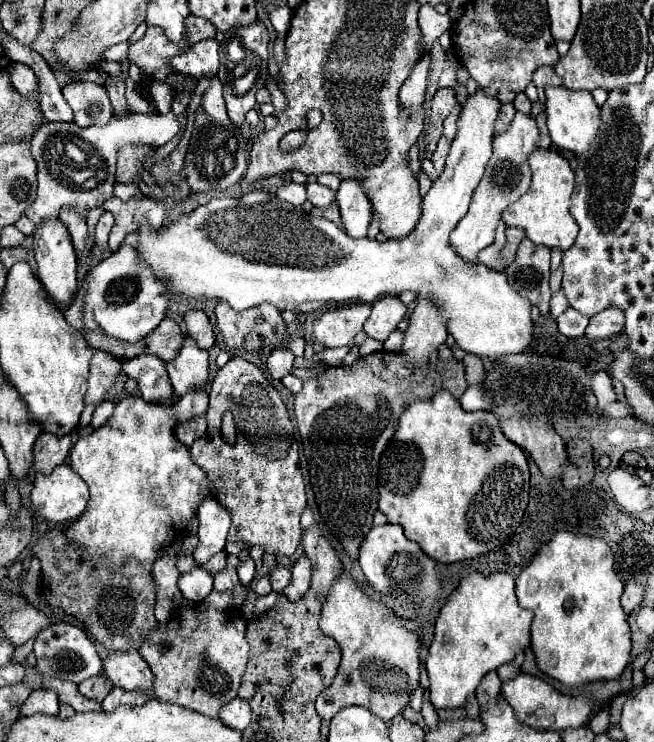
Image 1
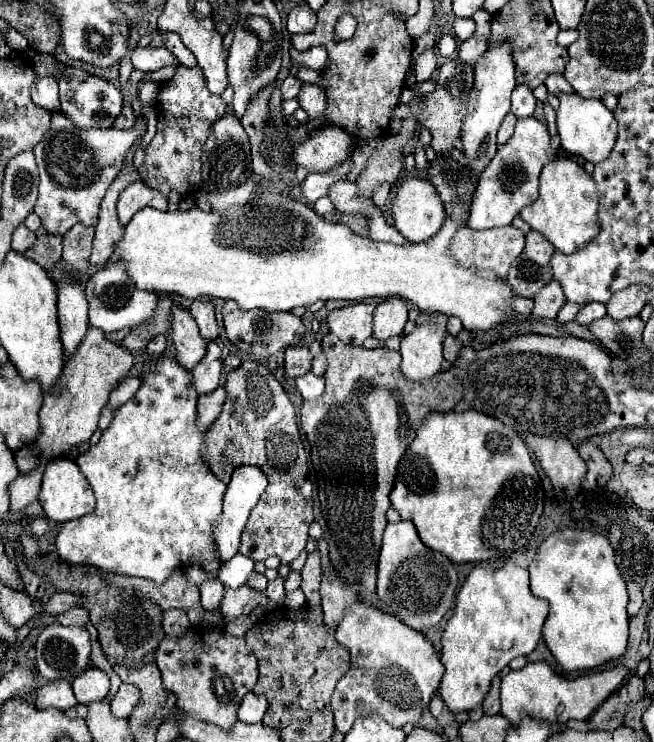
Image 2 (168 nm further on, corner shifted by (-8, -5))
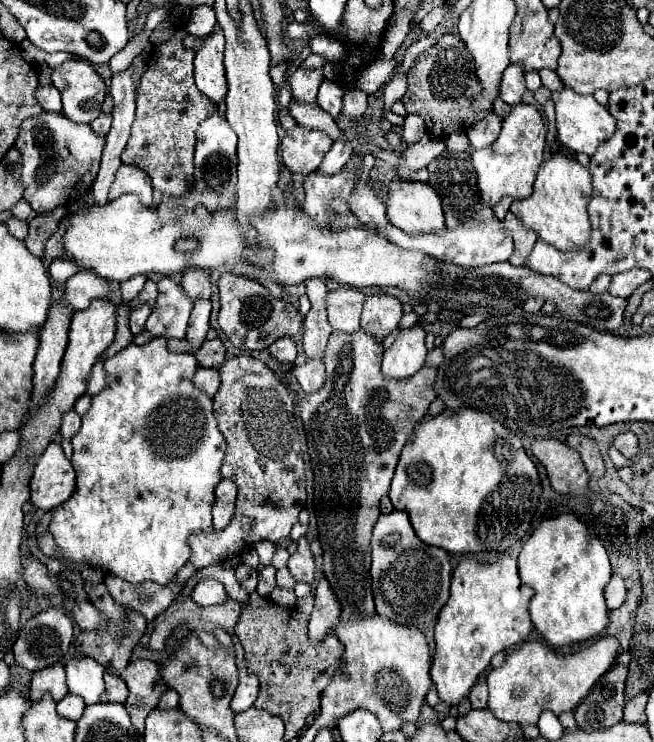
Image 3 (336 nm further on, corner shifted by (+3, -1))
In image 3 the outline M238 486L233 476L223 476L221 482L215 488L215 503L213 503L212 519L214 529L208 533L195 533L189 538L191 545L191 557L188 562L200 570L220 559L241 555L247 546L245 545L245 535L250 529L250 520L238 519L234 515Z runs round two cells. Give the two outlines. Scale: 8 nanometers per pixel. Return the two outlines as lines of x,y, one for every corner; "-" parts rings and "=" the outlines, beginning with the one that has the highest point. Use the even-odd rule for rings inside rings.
223,476
215,488
212,519
217,532
225,530
233,519
236,507
238,486
233,476
=
234,515
221,532
212,529
208,533
192,534
189,538
191,557
188,562
200,570
225,557
241,555
247,548
244,538
249,529
250,520
238,519

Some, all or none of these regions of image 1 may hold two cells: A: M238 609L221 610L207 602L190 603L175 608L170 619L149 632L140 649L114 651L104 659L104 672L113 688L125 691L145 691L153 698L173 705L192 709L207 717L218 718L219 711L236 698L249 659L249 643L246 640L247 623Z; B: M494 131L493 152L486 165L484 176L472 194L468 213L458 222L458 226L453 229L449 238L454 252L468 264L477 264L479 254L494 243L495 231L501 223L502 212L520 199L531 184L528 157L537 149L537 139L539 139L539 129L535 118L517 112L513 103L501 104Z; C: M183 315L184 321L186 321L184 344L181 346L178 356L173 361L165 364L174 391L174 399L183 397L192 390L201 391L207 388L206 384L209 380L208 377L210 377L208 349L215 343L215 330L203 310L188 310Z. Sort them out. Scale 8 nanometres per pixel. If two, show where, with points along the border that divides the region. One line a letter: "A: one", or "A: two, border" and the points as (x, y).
A: two, border (137, 649), (153, 675), (151, 693)
B: two, border (516, 111), (506, 130), (495, 134)
C: two, border (186, 335), (200, 348), (207, 351)

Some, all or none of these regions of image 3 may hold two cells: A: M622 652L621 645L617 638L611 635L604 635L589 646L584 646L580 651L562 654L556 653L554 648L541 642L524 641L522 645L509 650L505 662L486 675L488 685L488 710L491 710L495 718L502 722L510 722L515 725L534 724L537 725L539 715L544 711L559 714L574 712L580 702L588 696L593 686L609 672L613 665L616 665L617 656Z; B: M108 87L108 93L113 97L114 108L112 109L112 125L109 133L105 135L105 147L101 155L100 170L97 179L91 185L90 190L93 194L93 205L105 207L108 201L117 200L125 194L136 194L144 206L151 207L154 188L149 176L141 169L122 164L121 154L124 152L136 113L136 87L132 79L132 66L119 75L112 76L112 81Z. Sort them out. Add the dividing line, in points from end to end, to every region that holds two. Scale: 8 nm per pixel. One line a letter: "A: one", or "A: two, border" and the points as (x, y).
A: one
B: two, border (122, 164), (114, 173), (108, 188), (108, 200)

